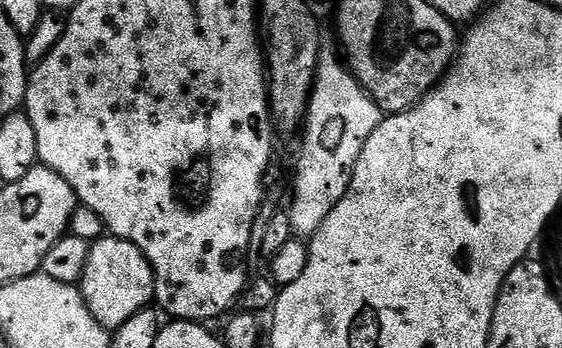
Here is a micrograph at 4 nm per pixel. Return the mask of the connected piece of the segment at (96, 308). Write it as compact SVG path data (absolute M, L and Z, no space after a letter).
M104 236L91 243L89 260L81 283L83 300L93 320L109 332L121 328L125 320L137 316L137 312L148 309L155 296L155 273L145 256L132 242L123 238Z

